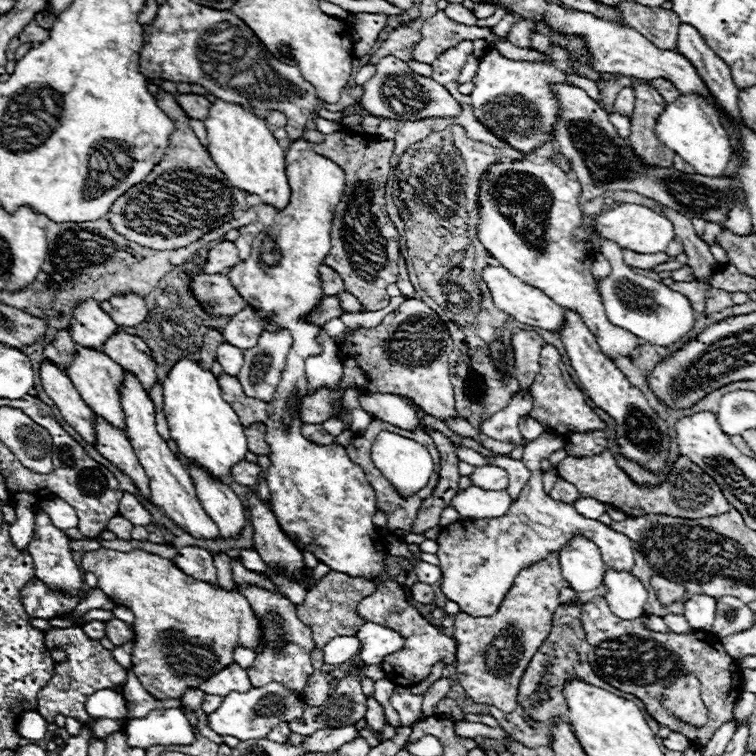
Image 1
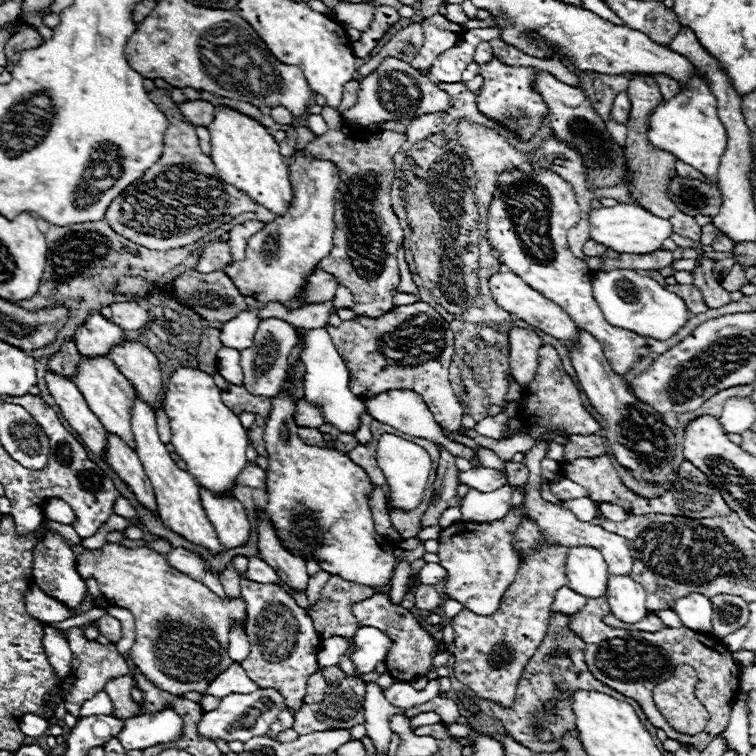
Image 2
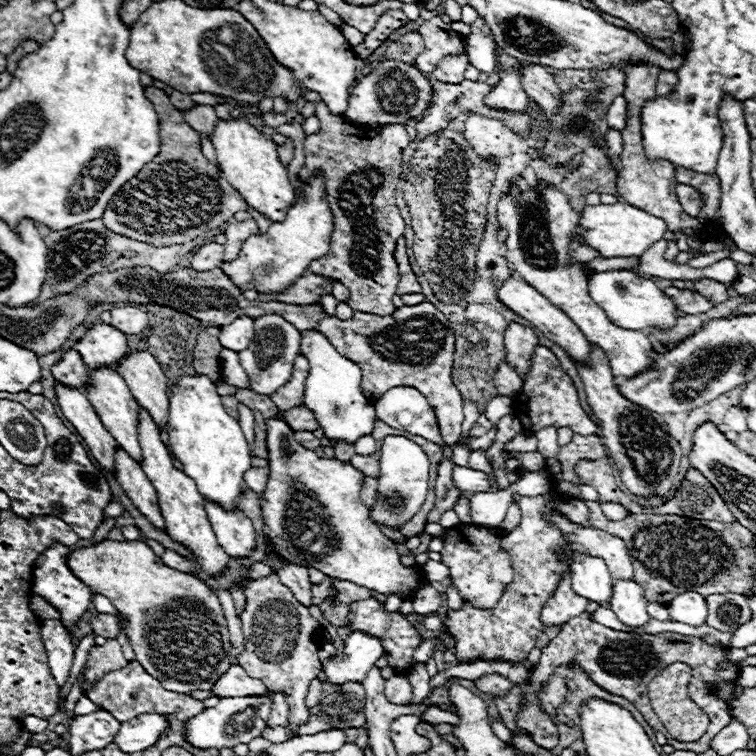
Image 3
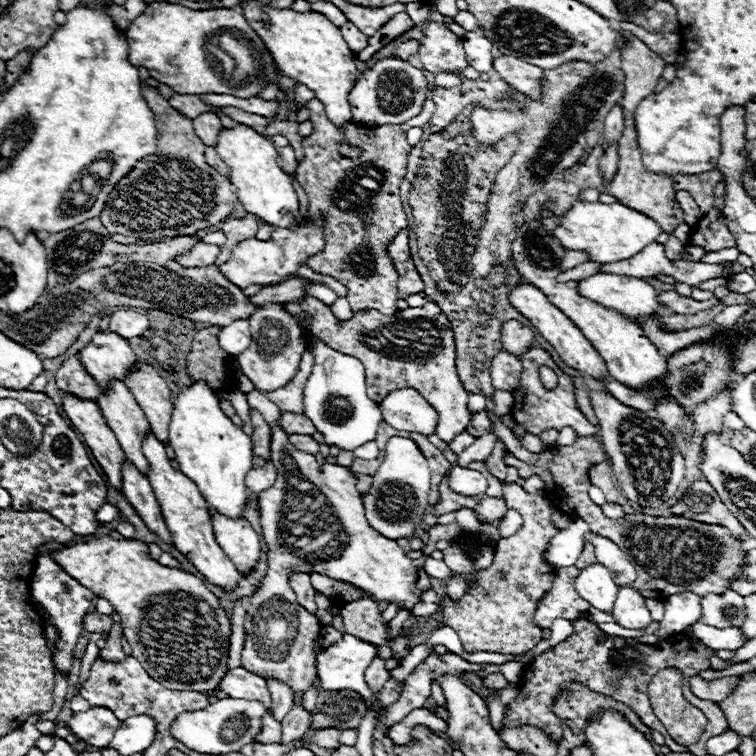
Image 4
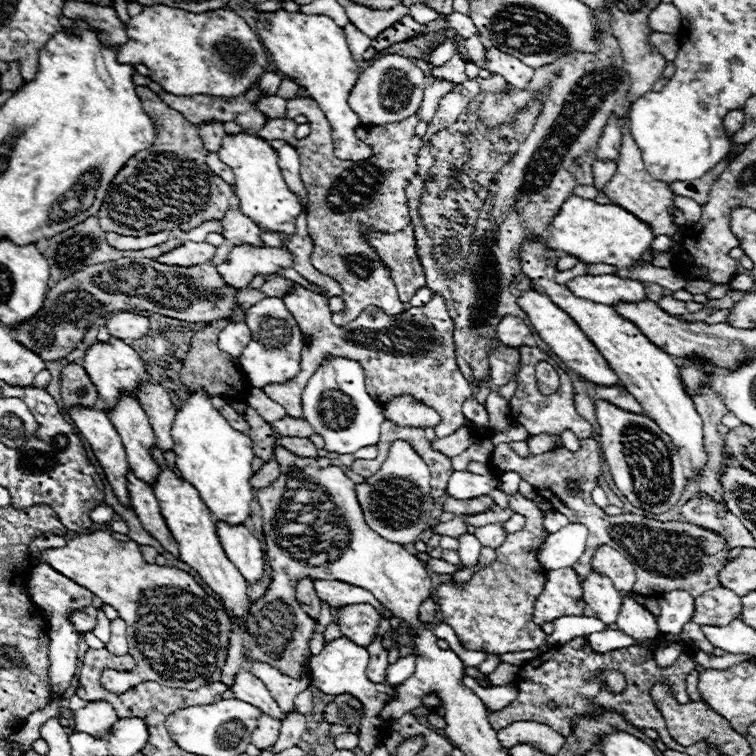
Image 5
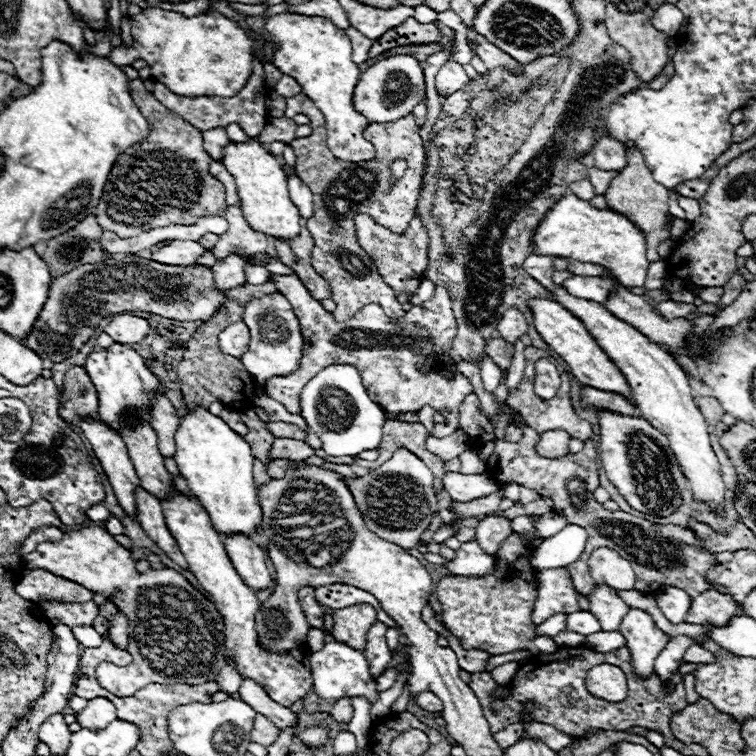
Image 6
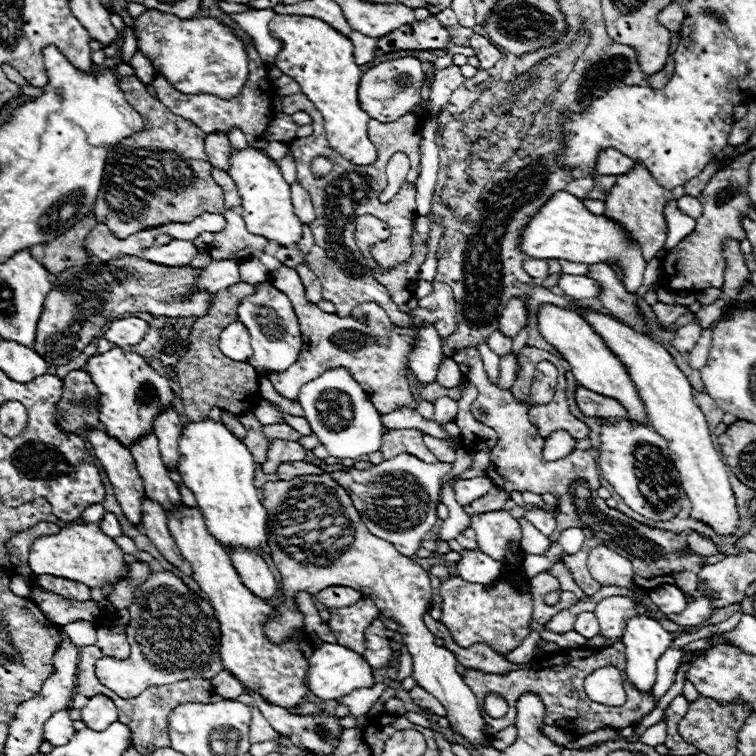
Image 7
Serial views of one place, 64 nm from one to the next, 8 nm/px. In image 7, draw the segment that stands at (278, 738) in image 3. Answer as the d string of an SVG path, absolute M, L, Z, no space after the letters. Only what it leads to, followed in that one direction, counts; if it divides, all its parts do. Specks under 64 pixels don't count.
M252 706L252 724L250 724L250 742L258 744L258 742L268 742L272 738L276 738L278 732L268 724L268 720L262 716L262 712Z

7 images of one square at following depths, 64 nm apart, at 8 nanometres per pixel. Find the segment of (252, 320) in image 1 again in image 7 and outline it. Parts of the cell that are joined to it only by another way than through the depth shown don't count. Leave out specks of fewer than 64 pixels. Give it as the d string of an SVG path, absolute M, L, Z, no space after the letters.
M240 322L226 326L220 334L220 350L236 362L246 362L252 356L250 334L248 334L246 326Z

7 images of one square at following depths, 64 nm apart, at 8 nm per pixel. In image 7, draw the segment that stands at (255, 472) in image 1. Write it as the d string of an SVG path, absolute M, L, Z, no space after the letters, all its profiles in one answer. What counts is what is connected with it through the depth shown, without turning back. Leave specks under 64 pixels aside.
M284 462L278 466L276 474L282 480L290 480L290 478L302 476L302 474L326 474L326 470L322 470L320 466L314 466L314 464L306 464L306 462Z

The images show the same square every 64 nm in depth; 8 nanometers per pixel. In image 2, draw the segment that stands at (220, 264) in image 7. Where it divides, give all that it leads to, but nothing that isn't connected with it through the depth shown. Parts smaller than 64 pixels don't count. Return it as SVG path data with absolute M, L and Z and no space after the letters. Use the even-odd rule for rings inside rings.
M296 152L290 158L290 182L294 188L294 200L288 214L276 218L272 224L264 226L264 230L250 236L244 260L224 266L224 272L240 292L244 296L254 296L262 304L278 300L284 302L284 306L304 306L300 300L300 288L316 268L316 262L332 250L334 194L338 186L336 168L322 160L310 162L304 152ZM298 182L304 186L296 188Z

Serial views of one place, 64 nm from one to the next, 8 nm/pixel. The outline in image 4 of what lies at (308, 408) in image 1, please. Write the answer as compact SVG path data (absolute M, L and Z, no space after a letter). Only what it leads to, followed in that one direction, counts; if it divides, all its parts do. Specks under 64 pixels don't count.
M284 412L282 418L278 420L278 426L286 434L308 434L308 436L312 436L316 432L316 426L312 426L312 422L308 422L308 418L304 418L304 414Z

